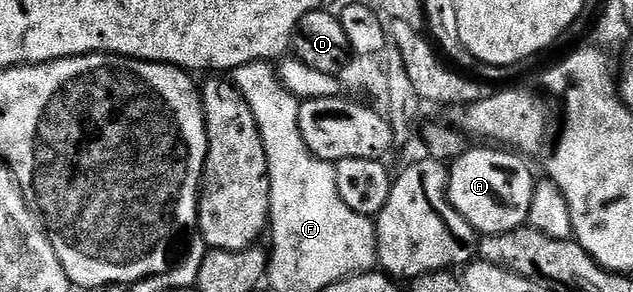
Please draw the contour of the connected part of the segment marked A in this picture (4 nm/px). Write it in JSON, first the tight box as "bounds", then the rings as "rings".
{"bounds":[449,147,535,237],"rings":[[[501,147],[466,148],[449,170],[449,202],[478,234],[490,237],[522,228],[529,220],[535,176],[524,156]]]}

